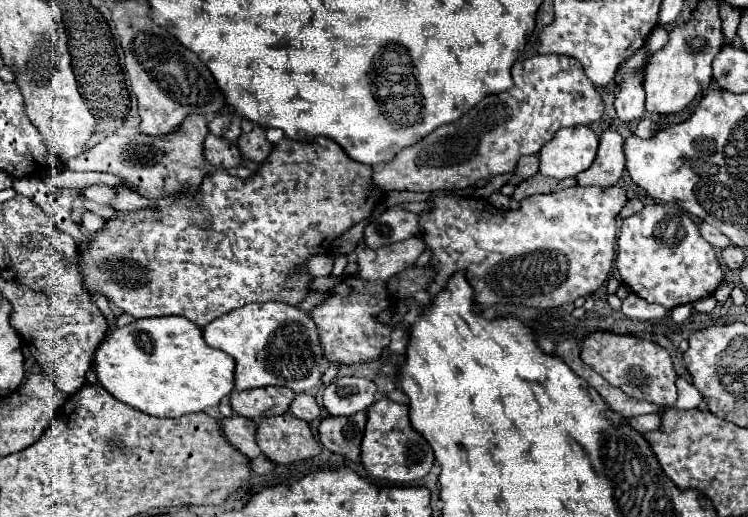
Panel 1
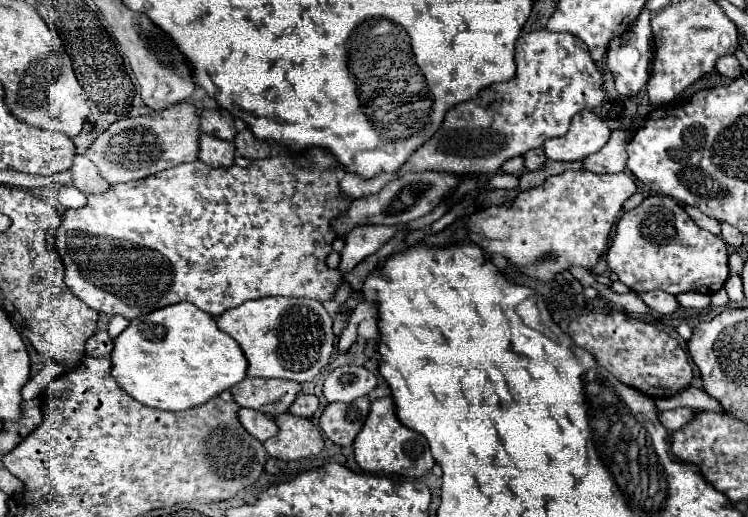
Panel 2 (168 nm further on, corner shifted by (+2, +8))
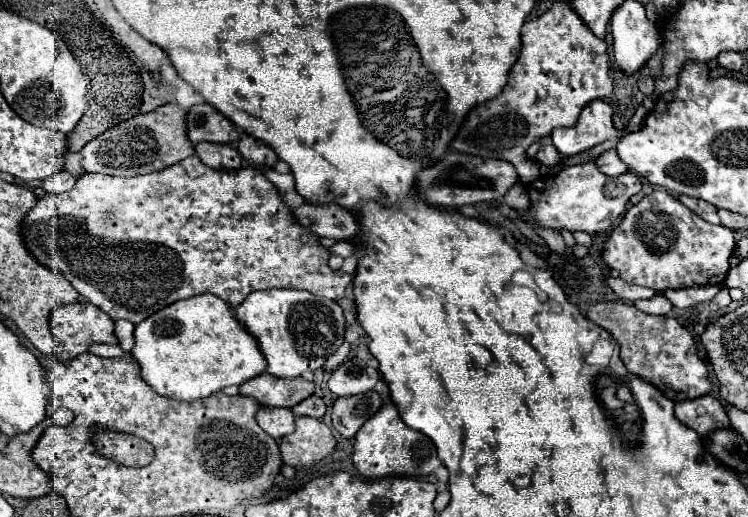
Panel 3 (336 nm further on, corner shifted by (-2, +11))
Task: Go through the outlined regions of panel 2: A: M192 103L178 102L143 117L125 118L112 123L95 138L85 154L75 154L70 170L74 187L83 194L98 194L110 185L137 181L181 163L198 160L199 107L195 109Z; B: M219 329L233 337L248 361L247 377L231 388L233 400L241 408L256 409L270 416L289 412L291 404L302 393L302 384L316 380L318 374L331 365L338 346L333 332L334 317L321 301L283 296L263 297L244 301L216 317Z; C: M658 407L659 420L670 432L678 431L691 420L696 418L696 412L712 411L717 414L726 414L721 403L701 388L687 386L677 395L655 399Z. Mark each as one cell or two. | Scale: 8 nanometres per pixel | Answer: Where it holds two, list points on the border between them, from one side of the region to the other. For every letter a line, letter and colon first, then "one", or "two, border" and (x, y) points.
A: two, border (84, 156), (93, 163), (100, 175), (110, 184)
B: two, border (247, 376), (290, 379), (296, 380), (301, 384)
C: two, border (696, 411), (689, 406), (677, 406), (660, 412)

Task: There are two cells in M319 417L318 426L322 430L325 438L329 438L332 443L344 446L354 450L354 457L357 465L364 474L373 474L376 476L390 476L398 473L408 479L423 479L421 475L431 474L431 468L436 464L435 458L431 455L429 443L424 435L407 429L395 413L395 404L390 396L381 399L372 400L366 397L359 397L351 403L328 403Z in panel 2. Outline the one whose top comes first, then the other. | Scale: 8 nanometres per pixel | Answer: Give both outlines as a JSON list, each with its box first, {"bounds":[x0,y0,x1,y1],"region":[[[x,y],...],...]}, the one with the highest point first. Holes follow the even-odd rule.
[{"bounds":[350,395,436,479],"region":[[[387,395],[371,401],[370,415],[355,436],[350,449],[354,450],[355,461],[364,474],[390,476],[398,473],[408,479],[423,479],[425,477],[421,475],[427,473],[429,476],[431,468],[436,464],[427,439],[424,435],[407,429],[397,419],[393,399]]]},{"bounds":[318,396,370,448],"region":[[[368,396],[351,403],[328,403],[319,417],[318,426],[332,443],[350,448],[370,415],[370,405]]]}]

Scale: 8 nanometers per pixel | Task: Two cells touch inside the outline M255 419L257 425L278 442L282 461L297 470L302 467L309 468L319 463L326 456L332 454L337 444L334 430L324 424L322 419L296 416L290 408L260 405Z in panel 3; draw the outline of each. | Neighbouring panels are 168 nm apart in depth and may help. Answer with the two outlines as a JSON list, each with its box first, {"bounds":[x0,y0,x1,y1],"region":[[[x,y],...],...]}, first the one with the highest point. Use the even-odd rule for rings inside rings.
[{"bounds":[255,405,295,439],"region":[[[260,405],[255,419],[257,425],[274,439],[282,438],[295,431],[295,418],[290,408],[278,408]]]},{"bounds":[276,416,337,470],"region":[[[296,416],[295,431],[276,439],[282,461],[297,470],[312,467],[332,454],[337,444],[334,433],[322,419]]]}]

